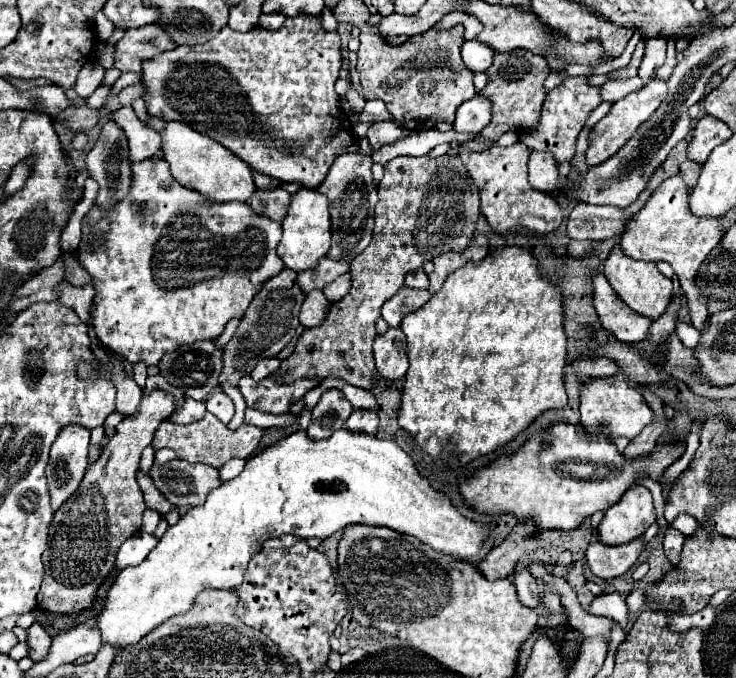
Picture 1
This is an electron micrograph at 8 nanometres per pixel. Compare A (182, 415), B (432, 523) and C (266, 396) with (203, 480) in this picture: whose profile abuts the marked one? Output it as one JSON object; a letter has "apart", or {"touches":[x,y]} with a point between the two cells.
{"A":"apart","B":{"touches":[207,495]},"C":"apart"}

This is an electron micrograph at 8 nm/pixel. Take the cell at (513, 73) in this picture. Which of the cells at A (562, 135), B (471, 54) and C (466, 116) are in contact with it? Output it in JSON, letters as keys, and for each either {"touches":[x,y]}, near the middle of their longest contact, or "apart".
{"A":{"touches":[538,116]},"B":{"touches":[491,63]},"C":{"touches":[491,110]}}

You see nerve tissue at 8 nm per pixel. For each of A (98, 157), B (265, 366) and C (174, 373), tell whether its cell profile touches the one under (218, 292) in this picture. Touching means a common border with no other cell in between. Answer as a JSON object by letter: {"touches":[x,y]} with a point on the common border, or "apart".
{"A":{"touches":[121,199]},"B":"apart","C":{"touches":[184,344]}}

